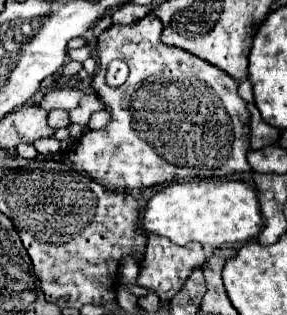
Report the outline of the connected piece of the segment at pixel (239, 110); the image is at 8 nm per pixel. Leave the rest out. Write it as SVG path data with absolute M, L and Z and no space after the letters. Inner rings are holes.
M145 16L133 24L113 24L97 42L99 70L91 78L91 88L97 92L103 108L111 114L109 124L97 132L85 132L73 140L67 150L67 158L91 176L91 180L103 184L107 190L117 188L149 188L163 182L179 180L207 180L225 178L235 172L249 172L249 110L245 100L237 94L235 80L209 62L187 54L185 50L165 45L160 36L162 23L155 16ZM121 58L129 66L129 78L121 88L109 88L105 84L105 68L111 60Z

